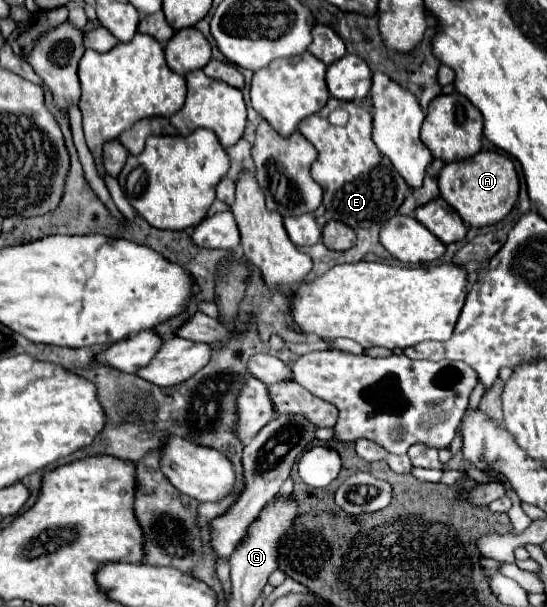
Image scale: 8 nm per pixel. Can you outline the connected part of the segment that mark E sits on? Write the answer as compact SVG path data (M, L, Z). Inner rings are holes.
M330 98L326 106L316 116L308 116L308 120L298 126L298 130L318 150L318 160L312 164L312 178L320 182L324 190L324 206L328 218L340 220L352 228L370 228L372 224L382 224L398 212L406 198L408 184L396 170L376 168L382 162L382 154L370 138L372 116L364 106ZM338 108L344 108L350 114L350 120L344 126L334 126L328 122L330 112Z

